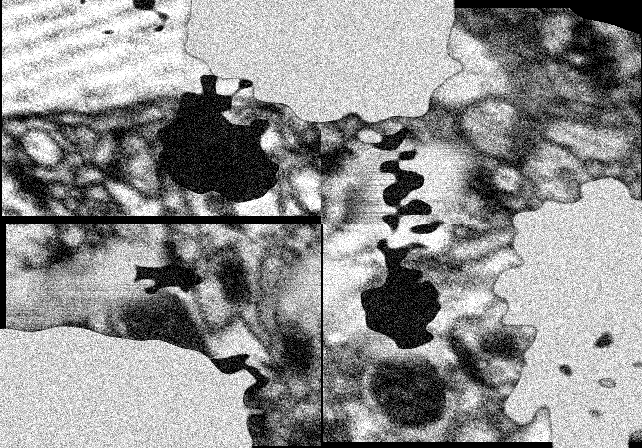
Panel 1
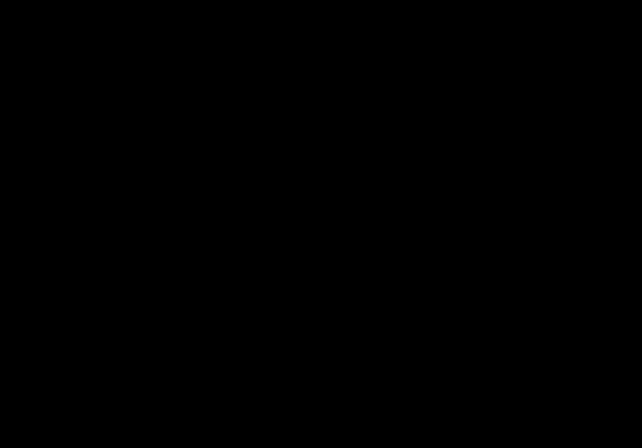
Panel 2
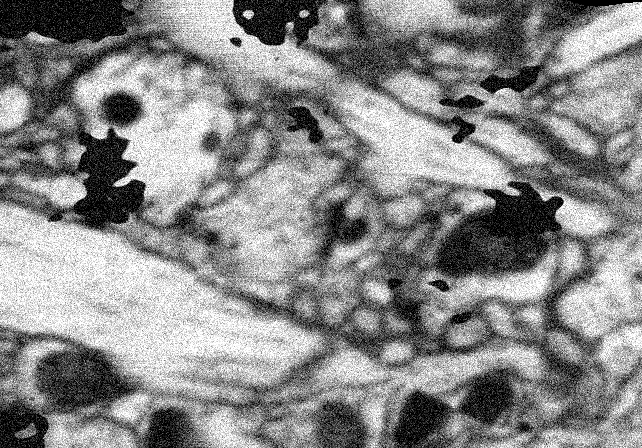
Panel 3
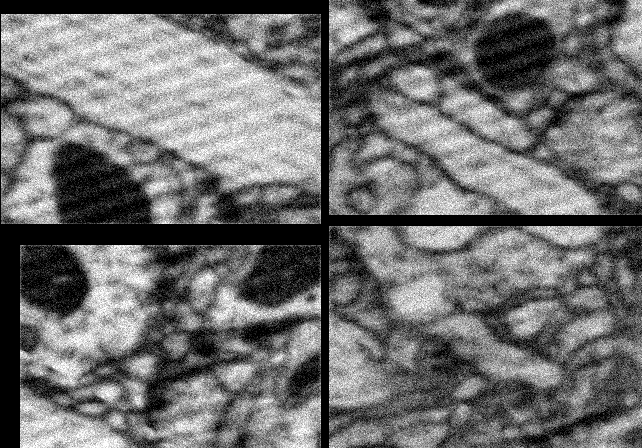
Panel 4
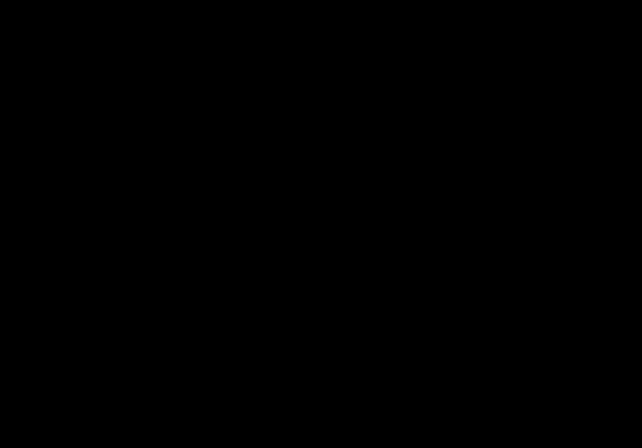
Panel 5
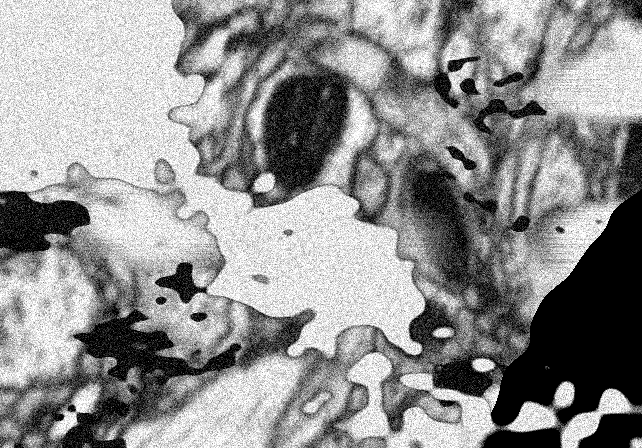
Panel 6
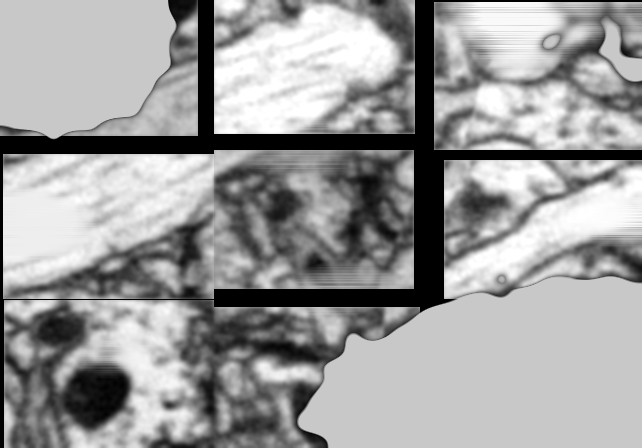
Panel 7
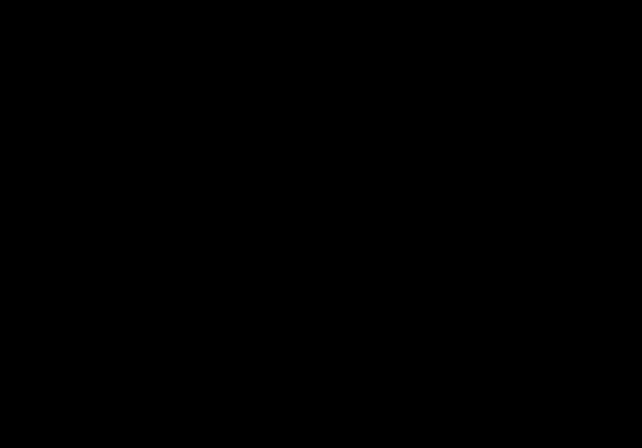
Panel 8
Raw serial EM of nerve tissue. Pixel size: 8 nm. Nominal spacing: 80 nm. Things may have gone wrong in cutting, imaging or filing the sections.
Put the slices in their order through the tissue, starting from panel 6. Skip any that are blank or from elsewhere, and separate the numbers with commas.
6, 3, 7, 4, 1

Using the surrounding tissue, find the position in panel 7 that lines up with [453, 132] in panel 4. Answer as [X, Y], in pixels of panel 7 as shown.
[530, 257]

